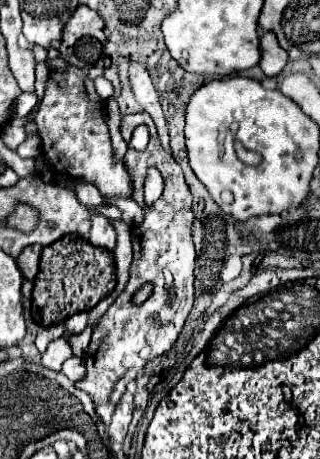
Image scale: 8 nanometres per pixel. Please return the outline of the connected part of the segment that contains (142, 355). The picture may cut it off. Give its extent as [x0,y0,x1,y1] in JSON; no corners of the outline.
[75,113,195,423]

